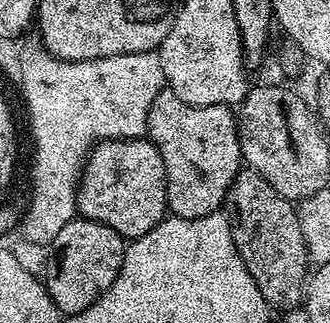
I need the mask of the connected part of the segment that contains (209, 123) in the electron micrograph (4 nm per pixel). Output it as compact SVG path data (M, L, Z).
M164 87L149 107L146 136L155 144L165 163L167 207L174 216L181 219L201 219L224 208L233 179L244 164L239 142L239 122L236 114L228 106L190 105L185 103L185 99L177 99L177 95L171 89Z

